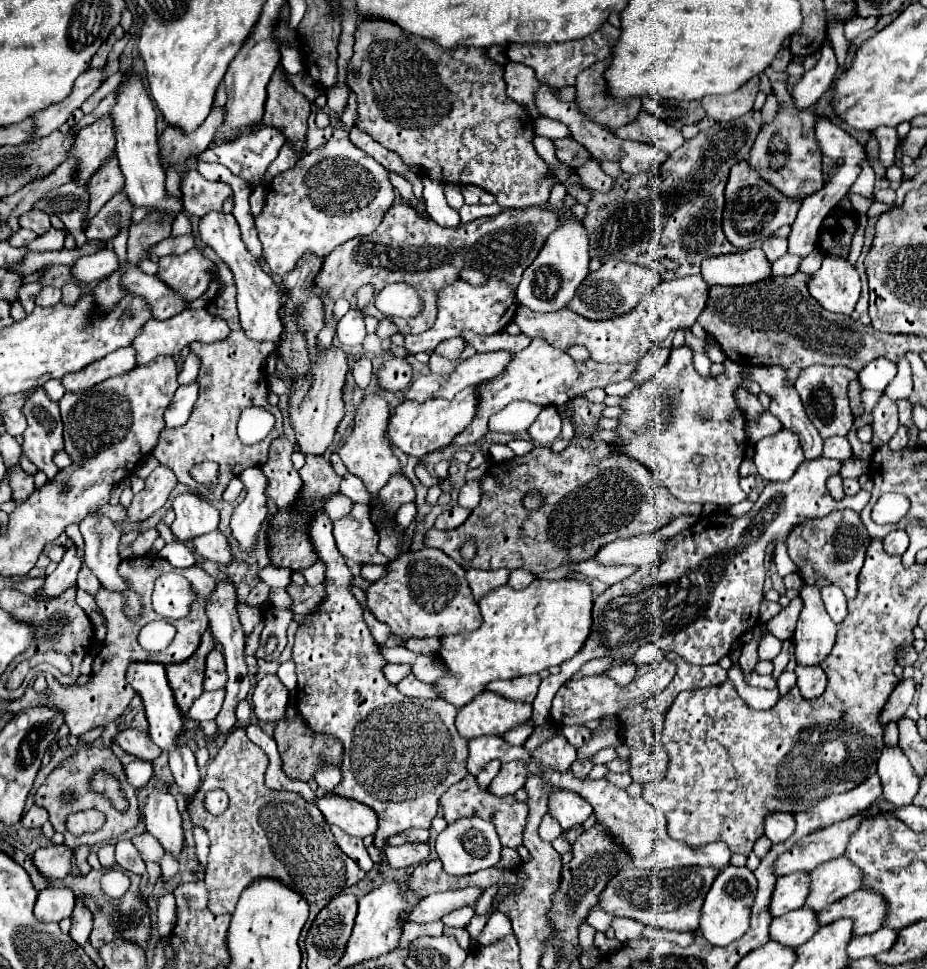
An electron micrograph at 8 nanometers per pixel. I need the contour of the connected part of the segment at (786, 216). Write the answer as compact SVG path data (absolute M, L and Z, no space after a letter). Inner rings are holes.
M740 161L730 169L730 177L726 183L726 205L724 205L724 215L722 215L722 227L726 233L726 239L738 247L738 249L748 249L754 245L758 239L768 239L778 231L782 225L792 225L796 221L800 201L786 199L780 195L770 183L766 183L746 161Z

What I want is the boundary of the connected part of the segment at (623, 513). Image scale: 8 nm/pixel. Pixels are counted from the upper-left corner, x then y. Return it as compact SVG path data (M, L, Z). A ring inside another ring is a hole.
M576 397L574 401L568 401L564 407L556 407L558 411L562 411L562 413L568 413L568 419L570 419L570 423L574 425L574 427L580 427L580 437L576 437L576 439L572 439L572 443L570 443L570 447L566 447L564 451L560 451L560 453L552 453L552 451L537 451L537 447L532 449L528 455L524 455L524 457L514 457L514 459L510 459L510 461L504 461L504 463L494 463L494 465L490 465L488 469L486 469L486 473L482 475L482 501L480 501L480 505L472 511L472 515L466 519L466 523L464 525L460 525L460 527L456 527L456 529L452 529L452 531L438 531L438 529L430 529L428 533L426 533L426 539L424 539L424 543L426 543L426 547L434 547L434 549L440 549L440 551L444 551L448 557L452 557L460 567L464 567L464 569L470 569L470 567L474 567L474 569L486 569L486 571L490 571L490 569L510 569L510 571L514 571L514 569L530 569L530 573L542 573L542 571L548 571L548 569L554 569L554 567L560 567L562 563L570 563L570 561L584 561L584 559L592 559L594 557L594 553L598 553L598 549L602 547L602 545L606 545L606 543L610 543L610 541L614 541L614 539L628 539L628 537L634 537L634 535L642 535L642 533L652 533L652 531L658 531L658 529L662 529L664 525L670 525L670 521L674 521L676 517L682 517L682 515L700 515L702 513L703 504L700 503L692 503L688 505L688 503L682 503L682 501L678 501L660 481L656 481L656 477L654 477L654 473L650 473L650 469L646 469L642 463L638 463L638 461L634 461L632 457L626 457L626 453L622 453L614 443L606 443L606 441L592 441L592 433L594 433L594 429L592 427L598 427L598 421L602 419L602 409L605 408L605 404L602 403L592 403L586 399L586 397ZM530 489L538 489L544 497L546 497L546 503L544 503L544 507L542 509L538 509L538 511L532 511L532 513L528 513L524 507L522 507L522 497L530 491ZM466 539L476 539L476 545L478 545L478 555L472 559L472 561L464 561L462 557L460 557L460 547L462 547L462 543L466 541Z

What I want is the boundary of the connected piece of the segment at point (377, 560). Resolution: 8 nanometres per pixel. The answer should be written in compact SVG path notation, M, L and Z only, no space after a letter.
M354 503L352 511L334 521L334 539L338 551L362 565L388 565L388 559L378 553L378 533L370 519L370 507Z

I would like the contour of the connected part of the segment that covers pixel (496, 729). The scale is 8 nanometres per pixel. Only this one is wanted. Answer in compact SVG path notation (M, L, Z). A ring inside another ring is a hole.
M482 691L470 705L458 709L456 729L464 739L476 739L482 735L502 737L506 731L522 725L530 719L532 705L510 701L492 691Z

